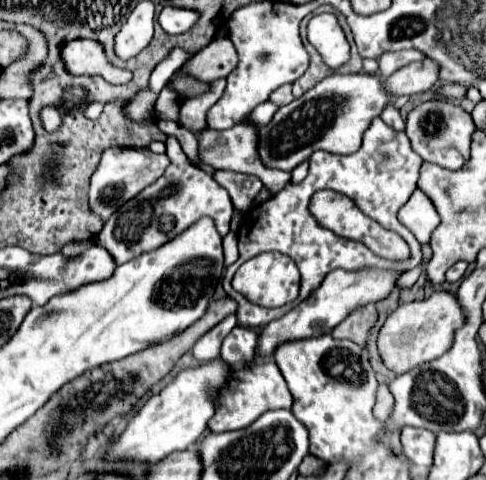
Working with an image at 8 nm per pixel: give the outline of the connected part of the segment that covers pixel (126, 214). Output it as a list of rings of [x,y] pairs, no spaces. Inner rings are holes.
[[[172,158],[172,164],[166,168],[164,176],[160,176],[152,186],[144,188],[136,198],[122,204],[106,220],[102,232],[96,236],[94,242],[106,248],[116,264],[124,264],[144,252],[160,248],[162,244],[182,234],[188,226],[192,226],[204,216],[210,216],[214,220],[216,230],[224,237],[230,231],[232,212],[234,206],[230,202],[228,192],[212,178],[212,174],[206,174],[188,160]],[[160,216],[172,216],[172,218],[160,218]]]

